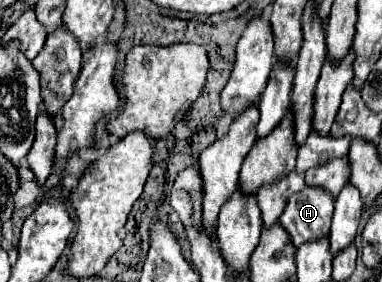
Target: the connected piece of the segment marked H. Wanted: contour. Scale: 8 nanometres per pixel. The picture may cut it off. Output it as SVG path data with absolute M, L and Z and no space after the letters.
M304 187L286 201L280 225L290 233L294 247L330 231L330 217L334 213L334 197L320 187Z

